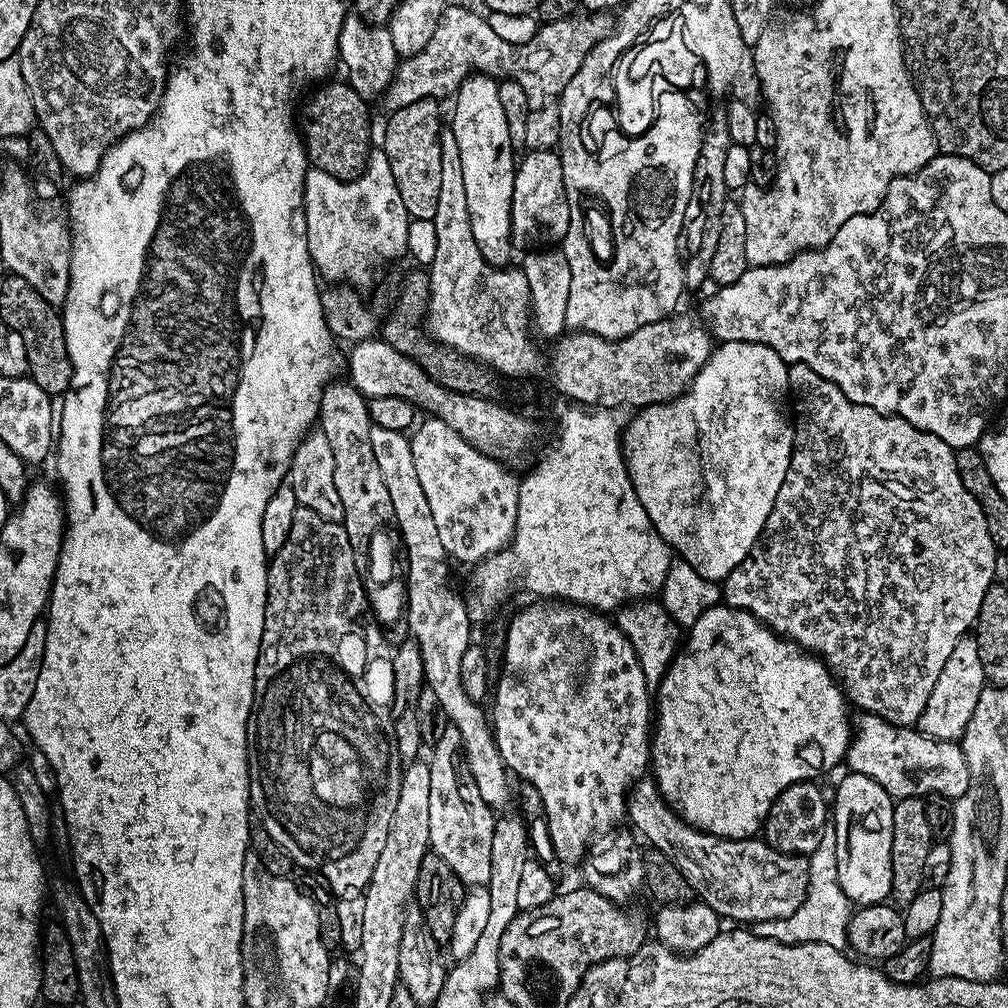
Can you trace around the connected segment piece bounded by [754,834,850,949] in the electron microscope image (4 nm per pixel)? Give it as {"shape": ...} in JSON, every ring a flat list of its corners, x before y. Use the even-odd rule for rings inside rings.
{"shape":[[826,834,808,860,810,879,804,900,786,918,762,920,755,925,757,936,766,936,783,944,829,944,843,949,848,942,850,901,836,880,836,838]]}

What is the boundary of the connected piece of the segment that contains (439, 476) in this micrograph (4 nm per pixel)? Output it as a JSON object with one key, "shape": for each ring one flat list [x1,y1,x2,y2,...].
{"shape":[[428,418,428,421,420,429,418,428,410,436,414,470,418,470,418,482,422,482,422,494,426,494,426,502,430,502,430,514,434,514,434,526,438,526,438,538,442,538,445,553,453,561,461,560,464,564,475,565,477,562,487,561,493,554,508,547,516,530,520,493,518,476,515,476,510,469,503,468,504,464,499,459,492,459,480,453,446,422]]}

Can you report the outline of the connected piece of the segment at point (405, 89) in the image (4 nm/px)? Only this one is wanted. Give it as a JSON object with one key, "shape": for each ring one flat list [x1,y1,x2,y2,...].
{"shape":[[449,3,438,18,438,26,434,34,430,34,426,46,397,63,390,86,382,96,387,111,397,112,402,106,410,106,410,102,419,100,451,97,458,85,473,74,518,82,518,86,522,86,532,98,559,97,591,48,614,32,614,20,608,14,573,14,541,25,525,44,511,44,478,13]]}

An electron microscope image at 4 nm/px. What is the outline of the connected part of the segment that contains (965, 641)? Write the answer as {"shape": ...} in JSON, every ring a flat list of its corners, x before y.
{"shape":[[965,634,958,646,954,646,950,658,946,658,942,674,938,674,938,682,930,692,930,702,926,702,926,710,922,710,920,715,919,731,935,740,959,741,968,723,974,718,978,698,985,687,982,658,978,658,978,642,975,635]]}

